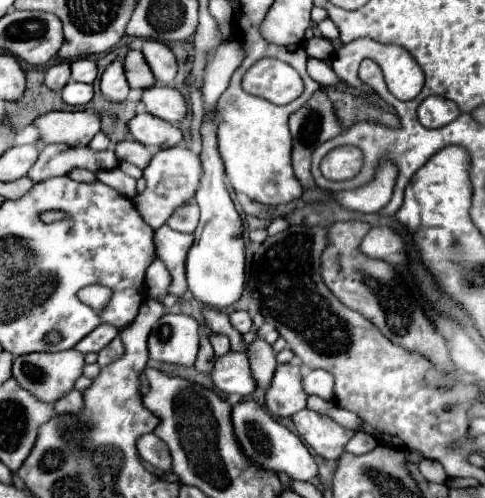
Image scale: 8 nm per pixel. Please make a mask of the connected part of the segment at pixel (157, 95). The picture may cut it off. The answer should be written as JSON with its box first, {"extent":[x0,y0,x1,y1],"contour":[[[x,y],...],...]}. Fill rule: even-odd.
{"extent":[142,86,188,126],"contour":[[[160,86],[148,88],[148,90],[144,90],[142,102],[152,116],[158,116],[176,126],[184,120],[186,112],[188,112],[184,96],[176,88],[160,88]]]}

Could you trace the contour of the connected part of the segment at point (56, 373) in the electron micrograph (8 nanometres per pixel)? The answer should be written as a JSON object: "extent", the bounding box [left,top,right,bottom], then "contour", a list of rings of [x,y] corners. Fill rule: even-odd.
{"extent":[12,348,84,404],"contour":[[[74,348],[62,352],[34,352],[18,356],[14,360],[12,376],[18,380],[22,388],[34,392],[34,396],[38,396],[40,400],[48,400],[52,404],[54,400],[64,396],[70,388],[74,388],[76,378],[82,374],[82,366],[84,366],[84,354]]]}

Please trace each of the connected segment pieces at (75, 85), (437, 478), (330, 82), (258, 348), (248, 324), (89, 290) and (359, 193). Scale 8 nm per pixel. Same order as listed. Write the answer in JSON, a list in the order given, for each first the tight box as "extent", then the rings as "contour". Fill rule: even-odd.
[{"extent":[62,82,94,106],"contour":[[[70,82],[62,90],[62,98],[70,106],[84,106],[84,104],[88,104],[92,100],[92,96],[94,96],[92,86],[90,84],[82,84],[82,82]]]},{"extent":[418,458,446,482],"contour":[[[424,458],[424,460],[418,464],[418,468],[420,468],[420,472],[424,474],[426,480],[430,480],[430,482],[446,482],[446,472],[444,472],[442,464]]]},{"extent":[308,58,344,88],"contour":[[[308,58],[308,74],[318,82],[322,84],[324,88],[328,86],[338,86],[342,84],[344,80],[332,70],[332,66],[328,62],[322,62],[322,60],[316,60],[316,58]]]},{"extent":[248,336,276,388],"contour":[[[258,336],[248,346],[248,354],[252,360],[252,374],[258,388],[268,388],[270,376],[274,376],[274,368],[276,368],[276,356],[274,356],[272,346],[262,336]]]},{"extent":[230,310,252,334],"contour":[[[242,310],[232,312],[232,314],[230,314],[230,322],[232,322],[232,326],[234,326],[240,334],[250,332],[250,328],[252,328],[252,318],[250,318],[250,314],[248,314],[248,312],[242,312]]]},{"extent":[78,285,112,313],"contour":[[[91,285],[83,288],[78,292],[78,298],[85,304],[100,313],[107,305],[112,291],[104,286]]]},{"extent":[336,164,396,212],"contour":[[[380,164],[376,178],[356,190],[350,192],[336,192],[336,202],[348,210],[358,212],[380,212],[392,198],[392,188],[396,180],[396,168],[394,164]]]}]

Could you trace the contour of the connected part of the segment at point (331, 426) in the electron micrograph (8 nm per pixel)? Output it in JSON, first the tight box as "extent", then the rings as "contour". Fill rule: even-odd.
{"extent":[292,410,354,460],"contour":[[[300,410],[292,418],[298,436],[314,450],[314,454],[322,456],[324,460],[338,460],[344,452],[344,446],[354,436],[354,430],[346,430],[340,424],[334,424],[328,416]]]}

